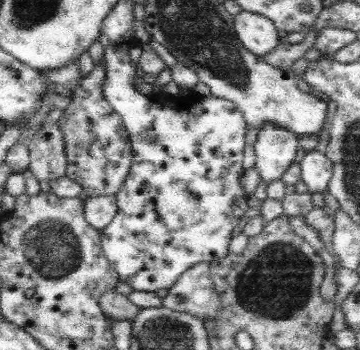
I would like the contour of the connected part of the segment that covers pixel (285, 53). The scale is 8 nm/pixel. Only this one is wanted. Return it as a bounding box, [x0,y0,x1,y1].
[261,26,316,69]

